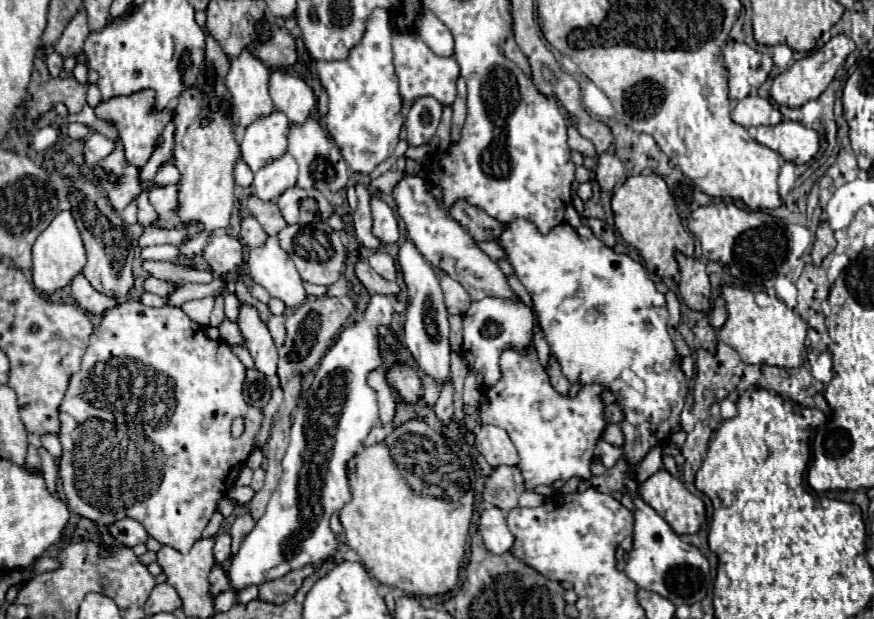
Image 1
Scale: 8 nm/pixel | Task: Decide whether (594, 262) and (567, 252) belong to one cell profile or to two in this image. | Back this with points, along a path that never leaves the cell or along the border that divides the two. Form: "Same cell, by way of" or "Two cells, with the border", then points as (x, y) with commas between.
Same cell, by way of (581, 256)

